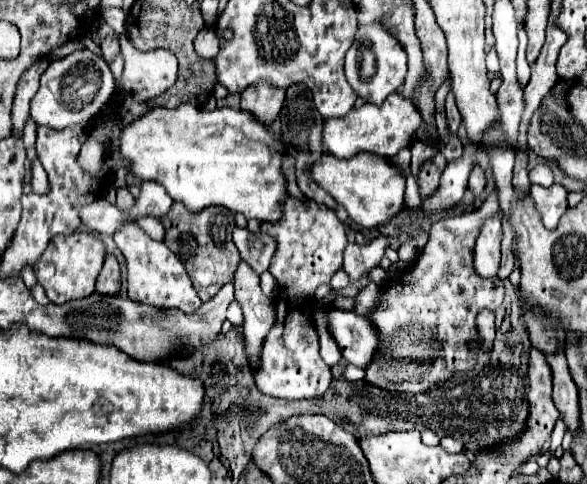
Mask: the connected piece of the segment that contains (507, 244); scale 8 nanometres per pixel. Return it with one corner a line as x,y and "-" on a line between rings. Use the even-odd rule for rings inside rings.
504,218
504,240
502,240
502,264
500,264
500,270
498,270
498,278
504,280
510,276
510,272
514,270
514,252
512,252
512,242
514,242
514,232
512,232
512,226
510,222

